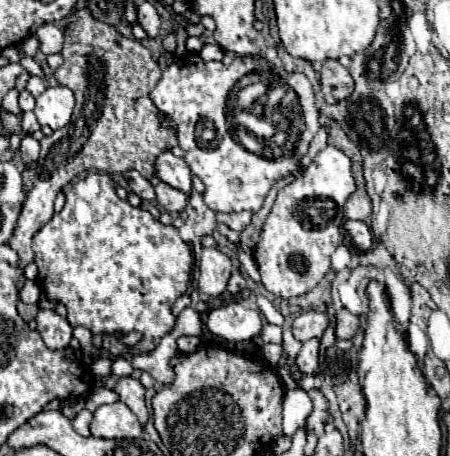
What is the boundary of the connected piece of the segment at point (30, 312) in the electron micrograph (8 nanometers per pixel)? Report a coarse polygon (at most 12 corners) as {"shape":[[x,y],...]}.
{"shape":[[18,302],[18,314],[24,322],[38,316],[40,306]]}

